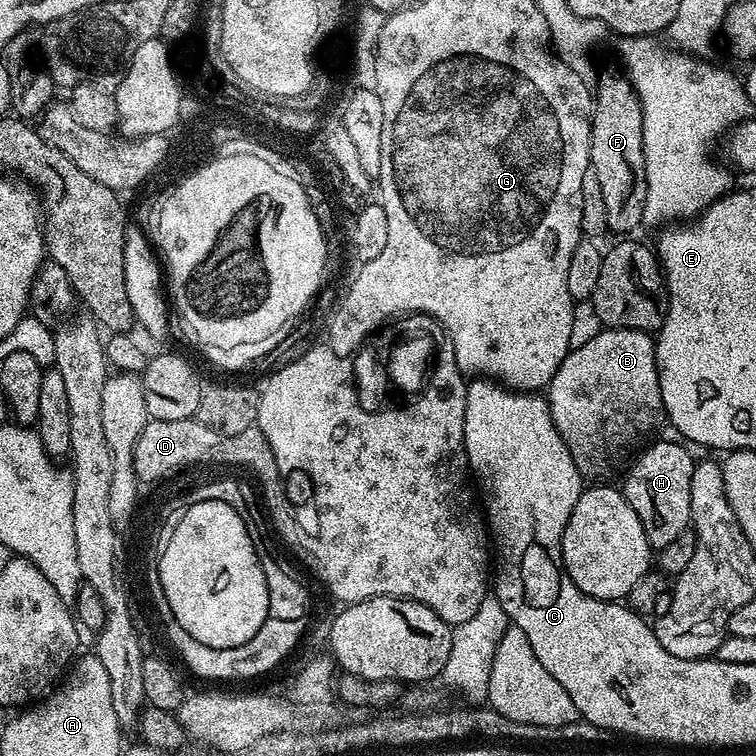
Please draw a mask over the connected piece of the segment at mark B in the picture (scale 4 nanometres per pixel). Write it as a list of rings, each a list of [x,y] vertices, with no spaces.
[[[605,327],[586,346],[569,351],[548,384],[546,399],[554,426],[562,442],[566,442],[578,470],[582,474],[606,471],[631,444],[638,443],[640,436],[655,426],[656,419],[661,419],[664,403],[658,382],[655,339],[637,328]]]

